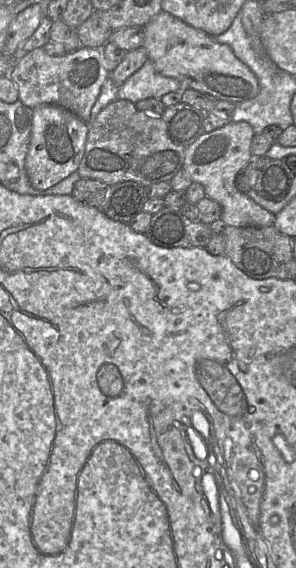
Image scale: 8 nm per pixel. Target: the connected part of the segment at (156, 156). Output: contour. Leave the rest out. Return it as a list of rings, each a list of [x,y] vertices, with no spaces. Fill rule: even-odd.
[[[116,99],[88,122],[85,152],[77,172],[80,178],[99,180],[108,186],[134,181],[147,187],[170,181],[183,168],[185,151],[171,139],[161,117],[137,109],[129,100]]]

